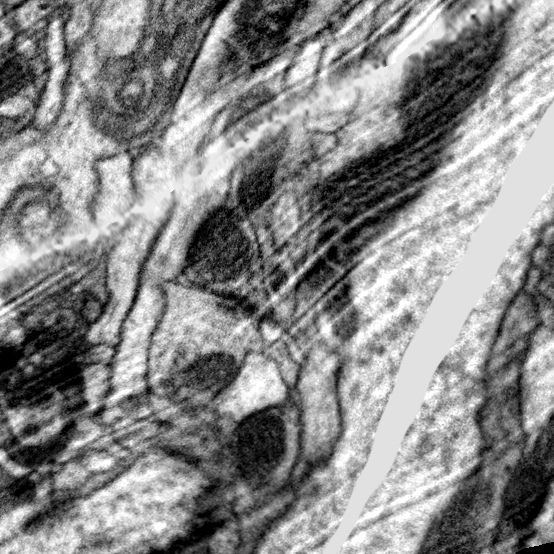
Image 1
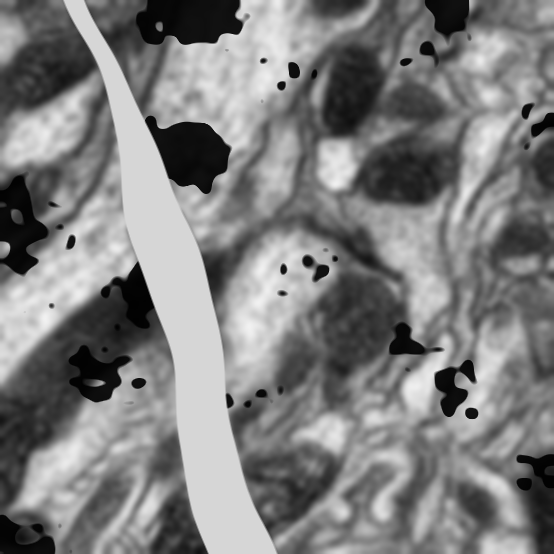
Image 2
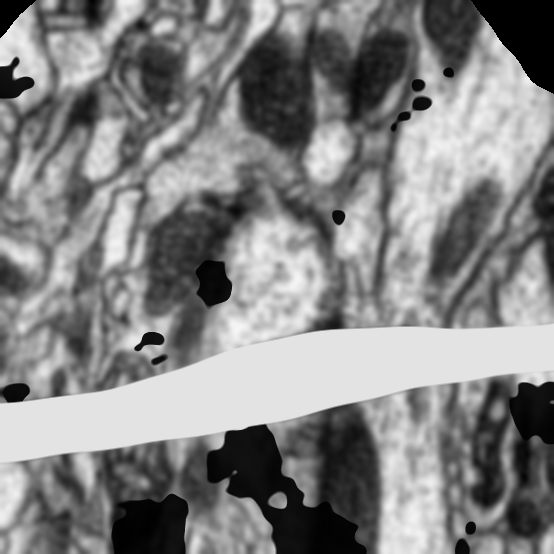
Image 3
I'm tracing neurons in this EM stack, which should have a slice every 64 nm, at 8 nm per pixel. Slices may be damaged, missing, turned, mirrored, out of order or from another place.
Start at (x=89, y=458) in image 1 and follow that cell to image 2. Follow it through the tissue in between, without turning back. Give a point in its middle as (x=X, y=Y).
(x=493, y=95)

